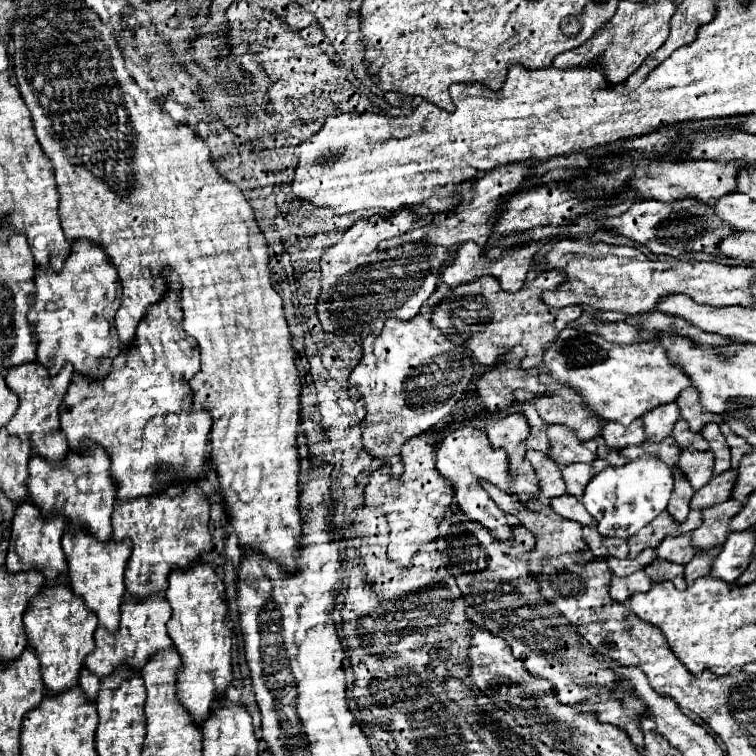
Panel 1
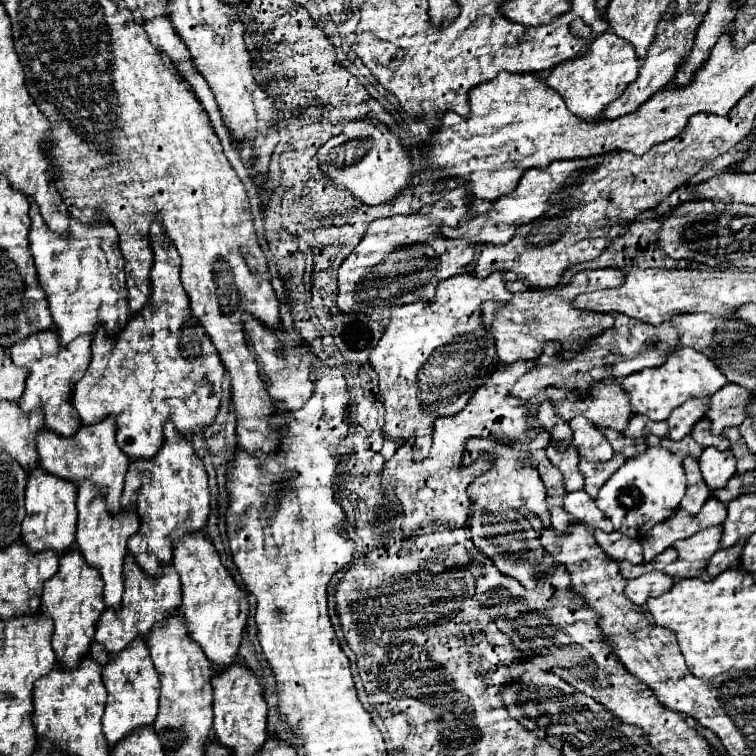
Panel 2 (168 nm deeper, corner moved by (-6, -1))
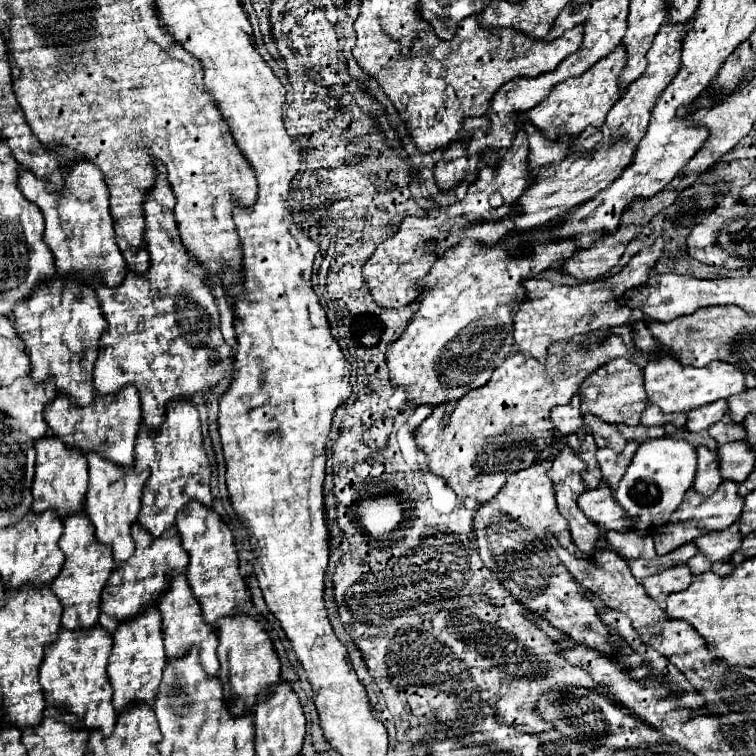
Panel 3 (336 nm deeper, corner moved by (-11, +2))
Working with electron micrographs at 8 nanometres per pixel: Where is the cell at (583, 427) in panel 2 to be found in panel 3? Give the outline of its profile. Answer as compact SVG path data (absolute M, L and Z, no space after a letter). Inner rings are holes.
M585 413L583 419L585 419L585 425L591 429L591 435L593 435L597 447L609 447L609 449L615 449L615 451L621 451L625 447L627 441L619 435L615 425L599 421L599 417L595 417L591 413Z

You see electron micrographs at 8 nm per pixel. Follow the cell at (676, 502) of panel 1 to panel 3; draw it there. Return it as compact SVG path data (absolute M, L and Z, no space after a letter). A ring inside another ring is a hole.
M697 447L697 475L693 481L693 489L701 497L711 497L721 483L719 477L719 457L715 451L709 451L707 447Z

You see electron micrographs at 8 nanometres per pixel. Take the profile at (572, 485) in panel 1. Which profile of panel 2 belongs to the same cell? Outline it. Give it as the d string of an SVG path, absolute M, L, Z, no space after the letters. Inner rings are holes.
M614 454L608 462L600 462L600 460L580 460L580 470L586 478L586 486L584 490L596 498L598 490L604 486L604 482L624 464L624 456L622 454Z

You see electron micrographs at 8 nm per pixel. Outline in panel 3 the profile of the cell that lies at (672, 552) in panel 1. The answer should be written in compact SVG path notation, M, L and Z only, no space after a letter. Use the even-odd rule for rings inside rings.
M735 521L731 527L719 531L719 533L705 533L703 537L693 539L697 551L705 555L709 561L721 561L731 557L741 547L741 533L739 533L739 521Z

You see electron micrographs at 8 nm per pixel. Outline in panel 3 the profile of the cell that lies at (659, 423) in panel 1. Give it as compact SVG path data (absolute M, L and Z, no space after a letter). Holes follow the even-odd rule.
M715 401L711 405L703 405L699 409L691 409L691 413L687 413L687 423L685 429L699 433L705 431L709 425L717 423L723 419L723 415L727 413L727 401Z

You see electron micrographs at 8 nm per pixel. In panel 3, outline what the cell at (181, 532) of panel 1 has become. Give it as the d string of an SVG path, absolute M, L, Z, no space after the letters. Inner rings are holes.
M171 401L171 405L167 405L167 421L161 425L159 433L143 433L143 427L141 427L137 445L135 445L135 473L141 473L145 469L149 469L151 475L143 487L143 509L139 513L137 523L151 535L163 535L165 531L169 531L175 525L175 515L189 501L199 501L211 507L211 489L209 489L211 469L209 469L207 455L201 441L199 413L191 401Z

